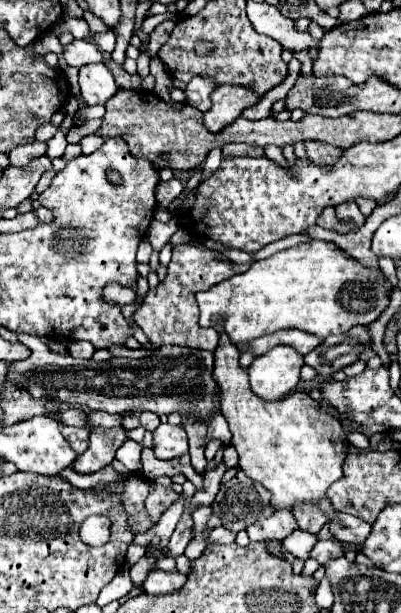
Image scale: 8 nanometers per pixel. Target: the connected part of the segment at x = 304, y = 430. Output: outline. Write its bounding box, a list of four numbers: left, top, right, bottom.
[215,334,347,520]

